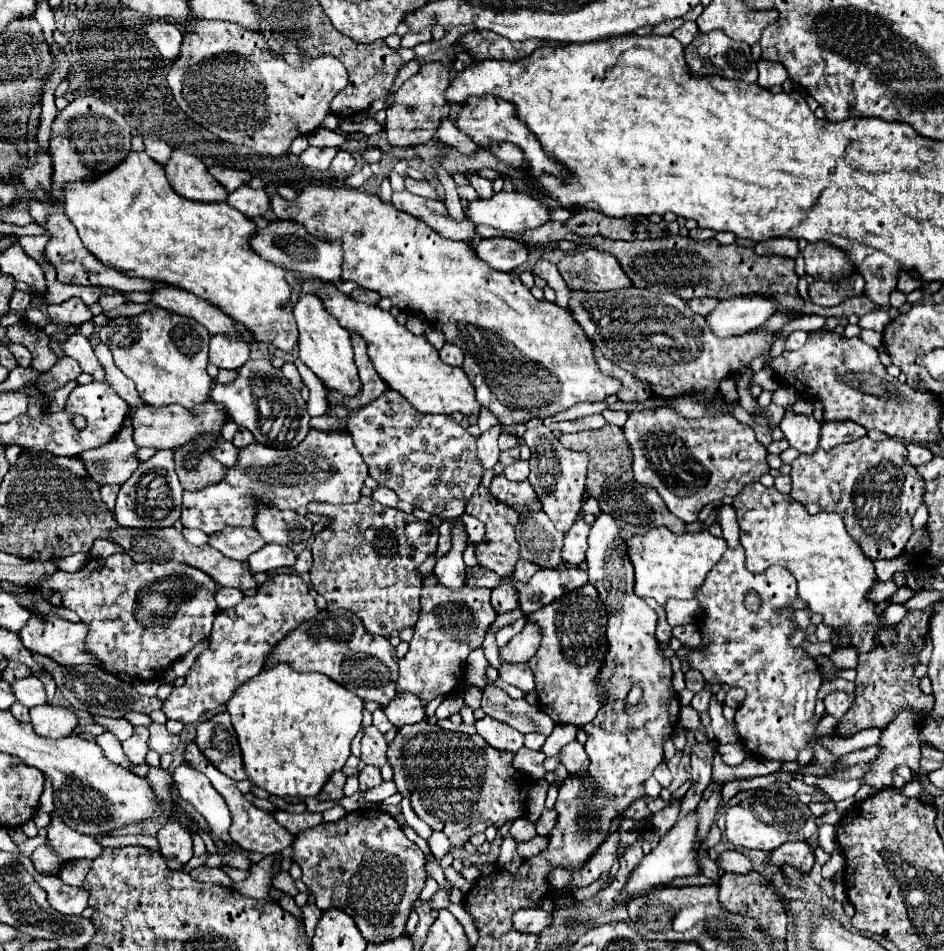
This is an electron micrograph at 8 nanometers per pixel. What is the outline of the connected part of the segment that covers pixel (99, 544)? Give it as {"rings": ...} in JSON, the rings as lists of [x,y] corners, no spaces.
{"rings":[[[95,541],[93,549],[89,553],[91,553],[91,557],[105,559],[105,557],[109,557],[113,553],[123,553],[123,549],[121,549],[121,545],[113,543],[113,541]]]}

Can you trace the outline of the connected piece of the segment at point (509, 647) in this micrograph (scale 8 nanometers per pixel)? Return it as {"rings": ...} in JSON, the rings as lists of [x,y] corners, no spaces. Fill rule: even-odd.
{"rings":[[[527,623],[525,629],[499,649],[501,663],[527,663],[539,649],[541,631],[535,623]]]}

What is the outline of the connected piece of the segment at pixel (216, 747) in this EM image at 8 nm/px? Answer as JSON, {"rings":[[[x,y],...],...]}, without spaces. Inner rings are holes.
{"rings":[[[217,713],[209,721],[201,721],[197,725],[195,743],[199,751],[227,777],[233,781],[247,779],[243,771],[243,759],[239,751],[239,743],[235,737],[235,729],[231,725],[229,713]]]}

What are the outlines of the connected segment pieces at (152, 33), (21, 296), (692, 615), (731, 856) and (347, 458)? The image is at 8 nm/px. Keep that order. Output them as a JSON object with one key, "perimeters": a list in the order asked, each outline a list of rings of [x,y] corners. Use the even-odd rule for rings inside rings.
{"perimeters":[[[[143,19],[141,27],[143,27],[145,37],[157,47],[157,51],[163,55],[163,59],[169,59],[169,61],[177,59],[183,35],[173,23],[165,21],[165,19],[147,19],[147,21]]],[[[15,291],[11,295],[11,299],[9,299],[9,307],[15,313],[25,313],[25,309],[29,307],[29,303],[31,303],[31,295],[23,293],[23,291]]],[[[669,599],[665,603],[665,615],[667,615],[667,623],[671,627],[677,625],[689,625],[689,623],[697,623],[701,617],[701,607],[695,599],[689,601],[681,601],[681,599]]],[[[725,851],[725,853],[721,853],[719,865],[725,871],[733,871],[733,873],[747,873],[747,871],[751,871],[751,861],[745,855],[737,853],[737,851]]],[[[311,429],[309,435],[293,449],[269,449],[267,445],[249,445],[239,449],[239,459],[229,467],[227,477],[199,493],[183,495],[181,523],[187,529],[199,529],[207,535],[225,527],[253,527],[257,505],[273,505],[281,511],[299,511],[311,501],[323,503],[357,503],[367,477],[367,465],[345,431]]]]}

